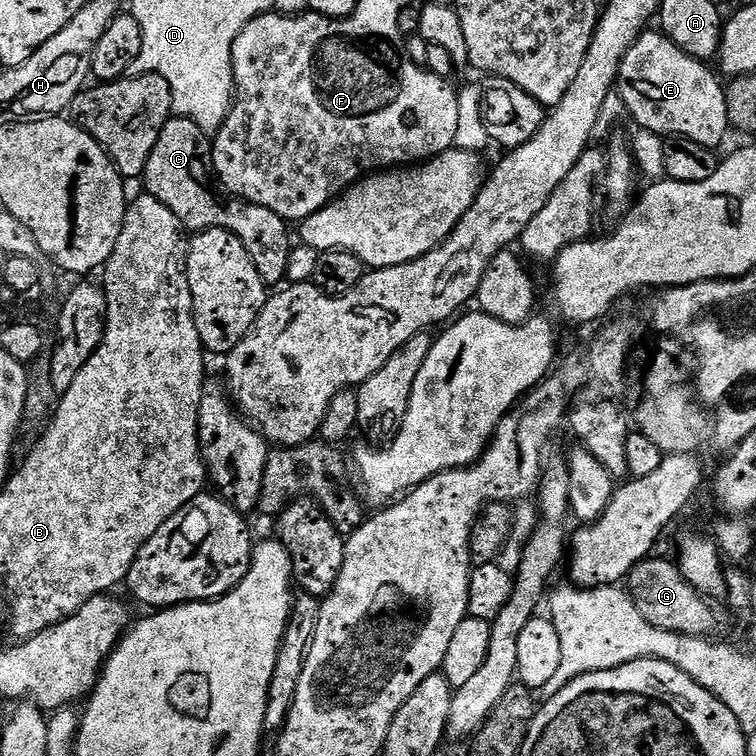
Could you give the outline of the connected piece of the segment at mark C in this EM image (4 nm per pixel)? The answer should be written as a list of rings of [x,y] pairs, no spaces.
[[[176,116],[162,126],[158,146],[150,153],[150,162],[142,177],[143,191],[158,198],[162,206],[170,206],[189,233],[205,232],[211,228],[234,234],[246,246],[246,254],[254,262],[258,274],[269,286],[285,283],[294,240],[288,237],[289,221],[261,204],[252,204],[238,196],[230,196],[220,187],[212,170],[212,145],[209,137],[194,122]]]

